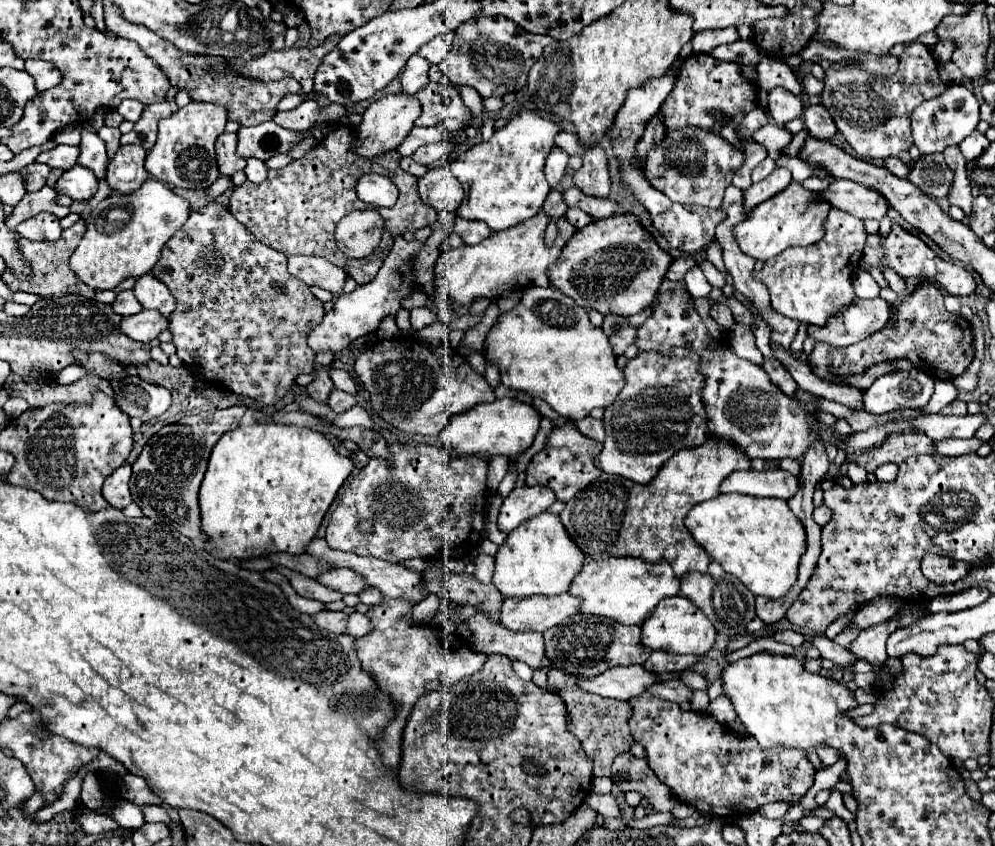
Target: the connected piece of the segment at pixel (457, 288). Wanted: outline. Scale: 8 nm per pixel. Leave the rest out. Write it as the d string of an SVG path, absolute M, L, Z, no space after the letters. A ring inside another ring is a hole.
M537 213L535 217L517 227L493 233L475 247L461 245L459 249L441 253L434 267L435 296L432 310L437 313L437 321L448 324L458 317L463 317L469 313L473 299L477 297L497 299L503 291L513 289L513 283L521 287L527 285L547 287L549 285L547 267L557 261L563 245L575 233L575 227L567 223L565 217L557 219L559 237L551 247L545 247L545 229L547 217L543 213Z

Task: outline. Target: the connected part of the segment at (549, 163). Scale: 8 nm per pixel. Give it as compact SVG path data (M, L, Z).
M559 147L551 149L551 153L547 155L545 177L547 177L551 187L555 187L563 179L563 175L565 175L565 155L567 155L567 151L563 151Z

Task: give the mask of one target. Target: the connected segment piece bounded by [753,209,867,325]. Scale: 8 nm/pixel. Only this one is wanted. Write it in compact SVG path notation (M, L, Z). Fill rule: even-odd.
M831 209L825 219L825 235L821 241L809 247L793 247L763 265L759 273L753 271L753 279L763 281L769 287L771 307L777 313L783 313L789 319L809 325L825 325L841 309L851 305L855 299L853 293L853 275L859 267L859 259L865 247L865 225L861 219Z

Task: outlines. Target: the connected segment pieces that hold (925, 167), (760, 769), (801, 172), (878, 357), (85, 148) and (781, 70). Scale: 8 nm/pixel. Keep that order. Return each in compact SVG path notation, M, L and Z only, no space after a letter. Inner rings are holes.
M941 153L925 155L911 167L911 173L909 173L909 181L913 185L917 185L925 195L931 195L937 199L947 197L951 189L951 179L953 179L953 173L945 165Z
M643 693L631 699L633 715L629 719L631 735L647 751L647 763L653 773L673 789L679 801L693 805L701 813L715 817L739 817L741 813L757 811L765 803L789 801L789 805L799 803L799 799L813 785L815 769L801 749L763 749L753 737L735 735L729 727L721 725L709 713L683 711L677 703L659 699L651 693Z
M781 155L777 159L777 167L787 167L793 173L793 179L799 181L799 183L803 183L809 177L813 177L813 171L809 169L809 165L805 161L801 161L799 157L785 157L785 155Z
M923 281L911 295L907 295L897 309L899 321L897 329L883 327L875 331L871 337L849 345L849 347L833 347L825 343L817 343L811 357L809 367L821 379L831 377L851 377L861 375L869 367L893 361L893 359L909 359L917 369L923 369L933 379L953 379L961 375L973 361L973 333L971 325L961 317L953 315L943 305L943 295L929 281Z
M87 129L81 131L81 151L79 151L79 165L91 169L97 179L105 177L107 169L107 153L105 153L105 143L99 139L97 133L91 133Z
M761 57L757 71L759 71L759 87L761 89L769 91L775 87L785 87L787 91L801 95L801 85L795 79L791 67L785 65L785 61Z

